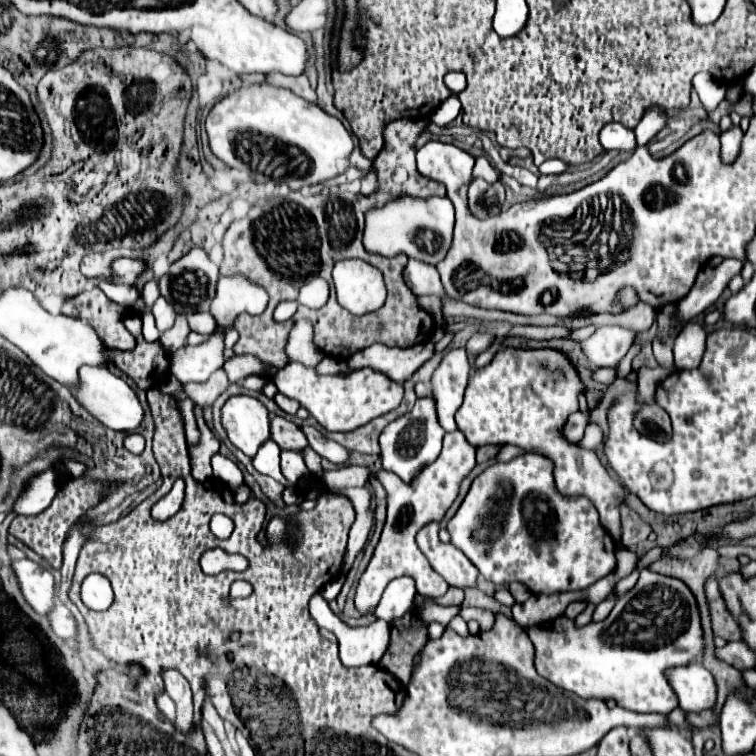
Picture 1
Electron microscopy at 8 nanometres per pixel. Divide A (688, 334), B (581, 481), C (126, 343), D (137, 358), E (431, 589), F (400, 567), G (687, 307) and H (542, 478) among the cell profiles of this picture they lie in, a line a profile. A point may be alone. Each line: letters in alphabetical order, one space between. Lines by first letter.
A
B
C
D
E F
G
H

